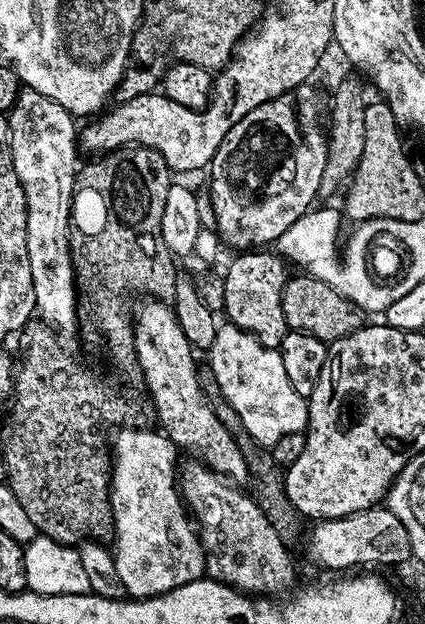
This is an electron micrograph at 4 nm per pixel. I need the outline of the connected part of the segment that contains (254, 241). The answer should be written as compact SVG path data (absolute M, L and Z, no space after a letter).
M309 82L303 83L292 92L285 92L279 98L263 102L263 106L255 106L255 110L251 110L243 118L239 118L239 122L235 122L235 126L231 126L227 138L223 138L219 150L215 150L215 158L210 162L207 169L207 175L209 175L209 204L213 207L214 222L212 221L212 223L215 225L215 231L220 236L220 243L226 249L227 247L237 248L233 250L264 249L266 246L272 245L301 215L314 207L313 199L318 199L321 179L327 166L329 141L326 129L325 132L321 129L321 104L317 101L317 92L311 85L312 83Z

